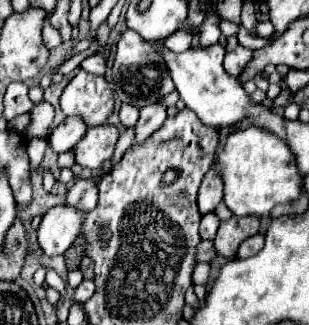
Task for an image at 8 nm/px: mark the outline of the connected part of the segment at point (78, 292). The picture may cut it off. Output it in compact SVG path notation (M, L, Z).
M84 280L76 290L74 290L74 302L84 304L86 300L90 300L90 296L94 294L94 282L92 280Z

